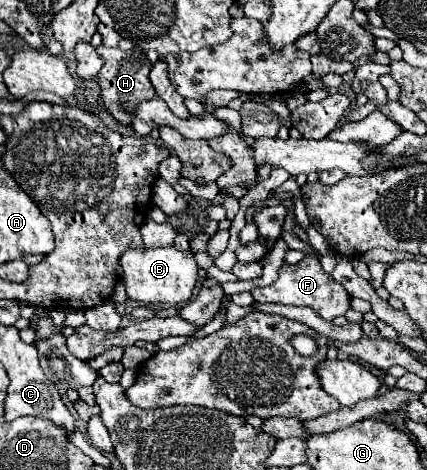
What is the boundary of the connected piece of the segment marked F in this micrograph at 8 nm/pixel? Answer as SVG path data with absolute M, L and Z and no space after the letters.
M306 256L306 260L302 260L294 266L282 264L278 280L266 288L254 288L252 294L254 294L256 302L310 306L324 320L334 320L336 316L344 316L346 310L350 308L350 294L346 292L346 288L342 284L334 282L334 278L328 272L324 272L324 268L320 266L320 260L314 256Z

